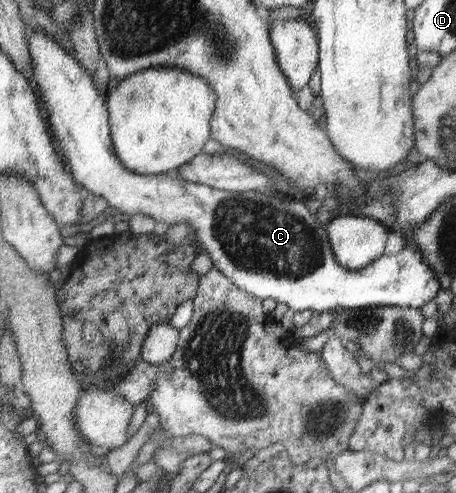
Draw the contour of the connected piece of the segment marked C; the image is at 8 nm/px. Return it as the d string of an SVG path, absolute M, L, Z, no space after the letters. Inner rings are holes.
M26 24L26 40L29 44L33 75L36 79L38 93L41 92L42 106L46 108L49 129L60 147L72 173L74 181L82 186L85 193L104 199L108 206L114 207L122 215L143 214L154 218L155 222L164 222L173 229L178 223L189 224L201 248L200 252L208 254L214 267L224 273L238 288L245 289L250 296L266 300L272 298L277 303L286 304L296 312L312 310L314 313L331 311L347 307L363 306L404 306L421 308L434 300L440 281L424 261L421 251L415 244L405 244L398 252L379 256L373 264L358 271L344 269L336 261L329 246L327 230L312 216L312 212L302 202L284 202L276 200L271 193L228 192L210 188L209 185L190 183L176 176L175 172L162 175L144 176L126 169L113 147L112 130L109 126L108 100L106 94L96 88L90 73L75 59L74 53L66 52L48 32Z

